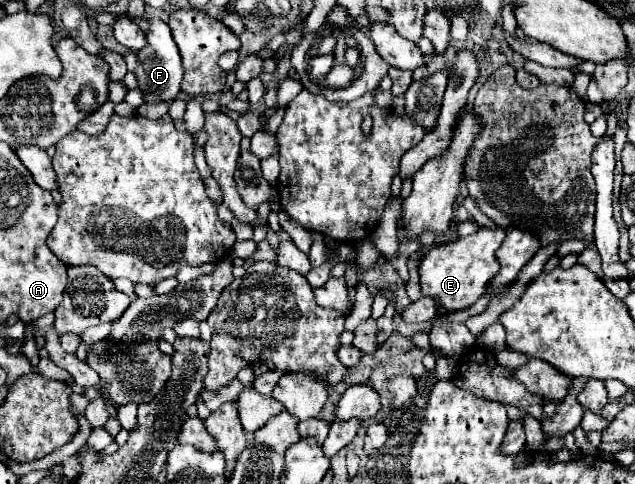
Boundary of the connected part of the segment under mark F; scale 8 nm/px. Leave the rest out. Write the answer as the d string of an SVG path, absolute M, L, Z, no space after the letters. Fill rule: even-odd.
M148 19L150 29L146 31L146 47L136 51L138 55L138 67L134 71L138 79L138 89L144 93L146 103L172 103L176 95L180 93L180 81L184 75L180 51L172 39L170 27L160 19Z

